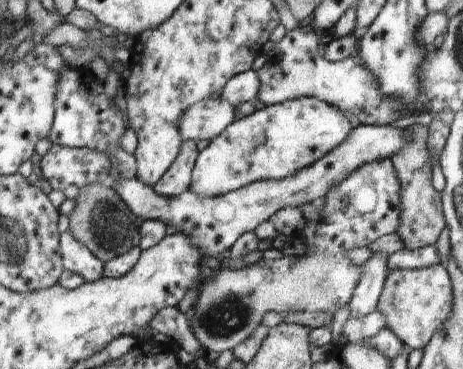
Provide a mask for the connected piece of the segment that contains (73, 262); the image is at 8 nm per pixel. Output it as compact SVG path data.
M69 230L60 234L59 247L65 270L78 273L84 282L100 280L102 263L86 245L76 241L76 237L72 237Z

